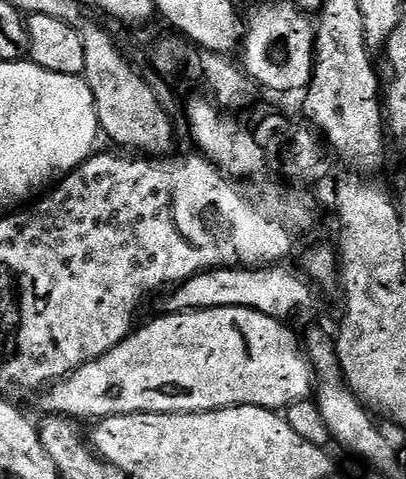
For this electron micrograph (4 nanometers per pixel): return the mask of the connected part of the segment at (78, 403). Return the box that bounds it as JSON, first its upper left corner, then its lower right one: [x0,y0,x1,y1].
[38,307,313,419]

